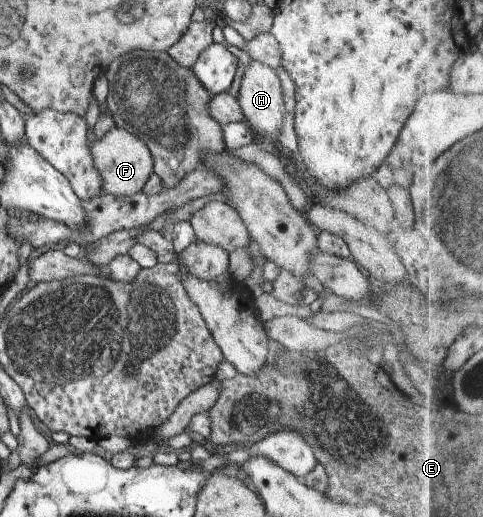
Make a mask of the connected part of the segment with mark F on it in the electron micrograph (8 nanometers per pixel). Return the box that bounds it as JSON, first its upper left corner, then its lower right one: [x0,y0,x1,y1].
[88,125,153,196]

